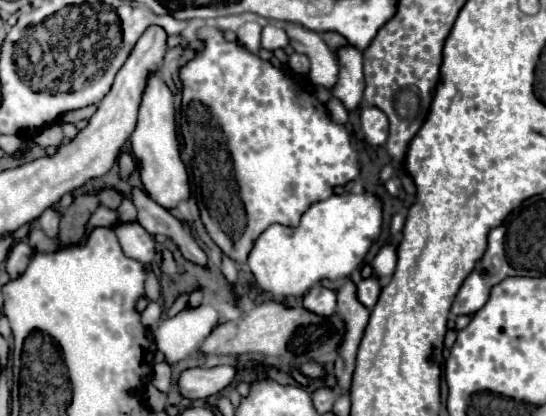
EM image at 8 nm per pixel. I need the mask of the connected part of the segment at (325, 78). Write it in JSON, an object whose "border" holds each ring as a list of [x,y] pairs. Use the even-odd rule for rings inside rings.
{"border":[[[286,23],[284,29],[290,37],[290,45],[294,47],[294,51],[308,55],[310,81],[314,85],[322,85],[324,89],[332,89],[338,81],[338,61],[324,39],[318,33],[308,31],[296,23]]]}

